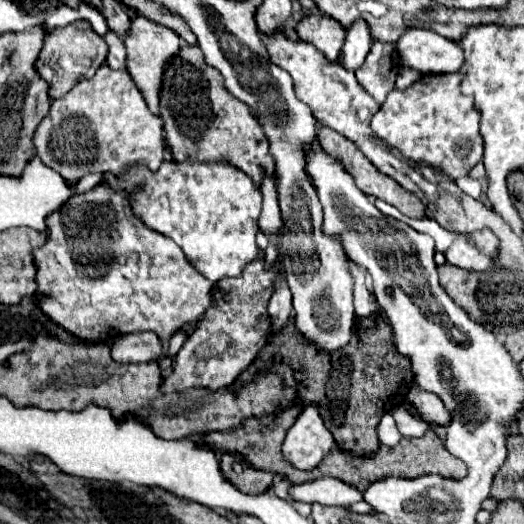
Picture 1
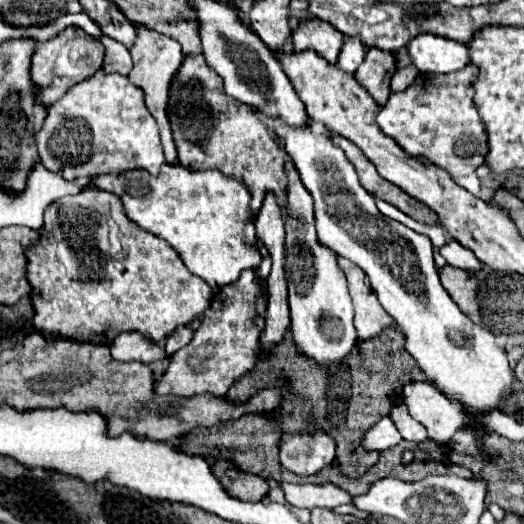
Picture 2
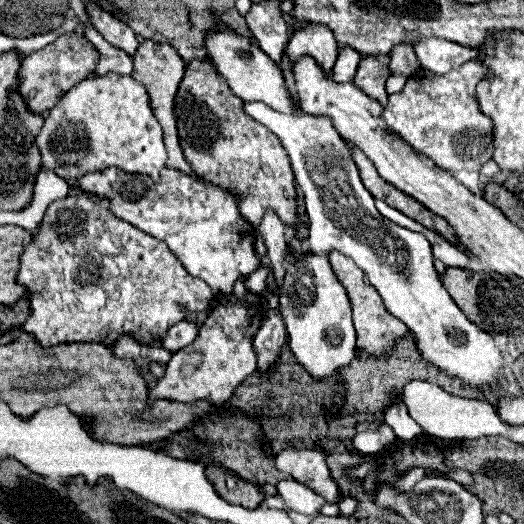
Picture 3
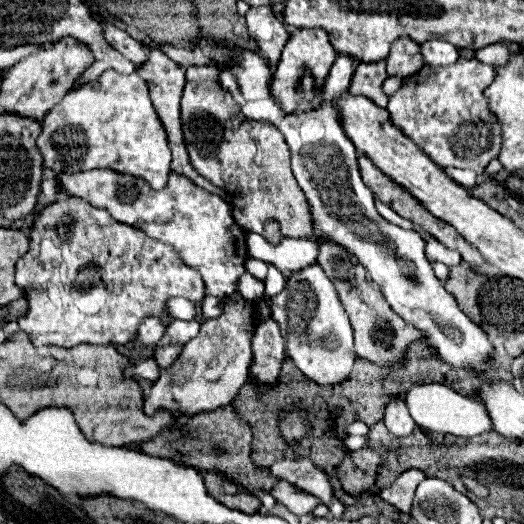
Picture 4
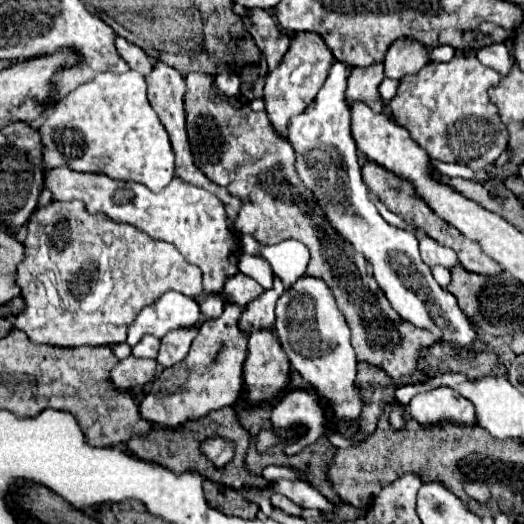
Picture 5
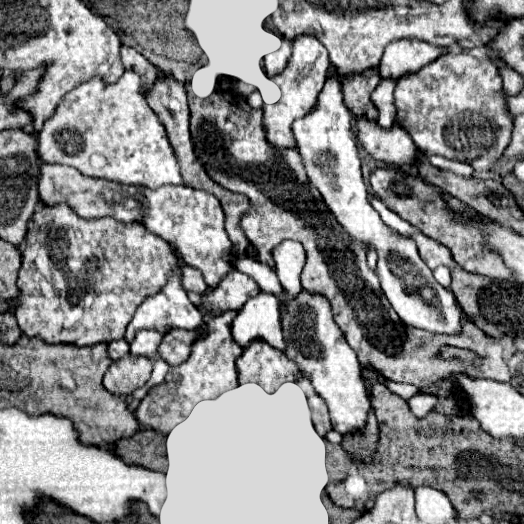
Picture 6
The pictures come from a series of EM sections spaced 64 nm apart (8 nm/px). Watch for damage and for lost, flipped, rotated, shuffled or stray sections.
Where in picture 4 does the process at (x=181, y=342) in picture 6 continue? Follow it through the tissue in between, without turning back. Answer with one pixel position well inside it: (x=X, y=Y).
(x=165, y=356)

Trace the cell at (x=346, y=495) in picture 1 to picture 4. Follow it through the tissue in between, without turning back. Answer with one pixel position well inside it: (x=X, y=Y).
(x=298, y=501)

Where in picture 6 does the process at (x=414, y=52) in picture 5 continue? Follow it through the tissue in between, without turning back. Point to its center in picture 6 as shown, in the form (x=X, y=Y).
(x=402, y=56)

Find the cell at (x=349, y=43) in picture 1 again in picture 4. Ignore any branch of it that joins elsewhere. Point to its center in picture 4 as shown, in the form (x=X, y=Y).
(x=326, y=163)

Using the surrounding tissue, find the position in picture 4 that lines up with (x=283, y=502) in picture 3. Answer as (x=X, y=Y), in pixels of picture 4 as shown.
(x=283, y=502)

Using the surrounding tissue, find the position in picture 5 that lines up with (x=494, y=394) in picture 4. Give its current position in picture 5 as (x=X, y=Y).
(x=494, y=394)

